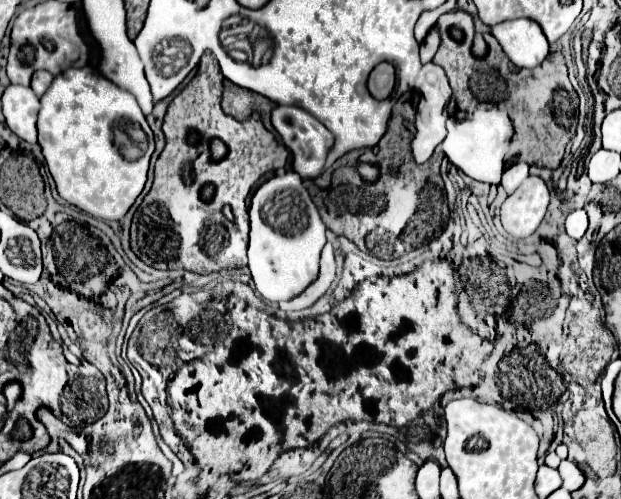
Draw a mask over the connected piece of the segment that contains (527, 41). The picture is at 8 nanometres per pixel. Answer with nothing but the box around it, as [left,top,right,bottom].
[492,18,548,68]

